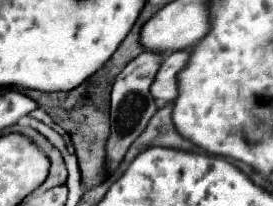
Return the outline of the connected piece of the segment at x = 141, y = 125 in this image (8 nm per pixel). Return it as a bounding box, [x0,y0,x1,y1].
[107,52,163,170]

